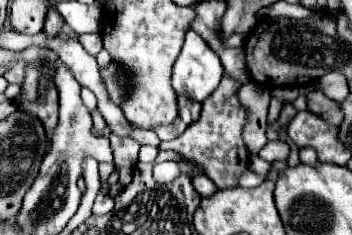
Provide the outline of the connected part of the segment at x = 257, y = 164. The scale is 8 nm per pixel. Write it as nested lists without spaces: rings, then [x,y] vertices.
[[[252,156],[252,158],[250,158],[250,168],[252,168],[258,176],[266,178],[266,174],[270,172],[270,162],[266,162],[266,160],[258,158],[258,156]]]

